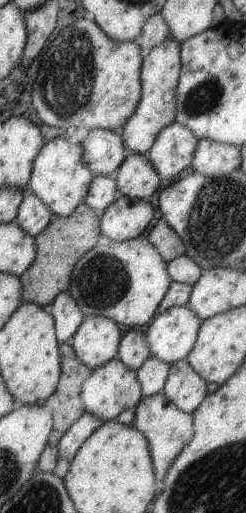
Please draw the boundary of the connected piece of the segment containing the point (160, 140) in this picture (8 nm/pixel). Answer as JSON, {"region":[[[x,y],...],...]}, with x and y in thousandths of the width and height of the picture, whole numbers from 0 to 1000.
{"region":[[[707,236],[634,265],[593,306],[618,318],[642,347],[699,357],[732,333],[776,322],[801,277],[764,250]]]}

